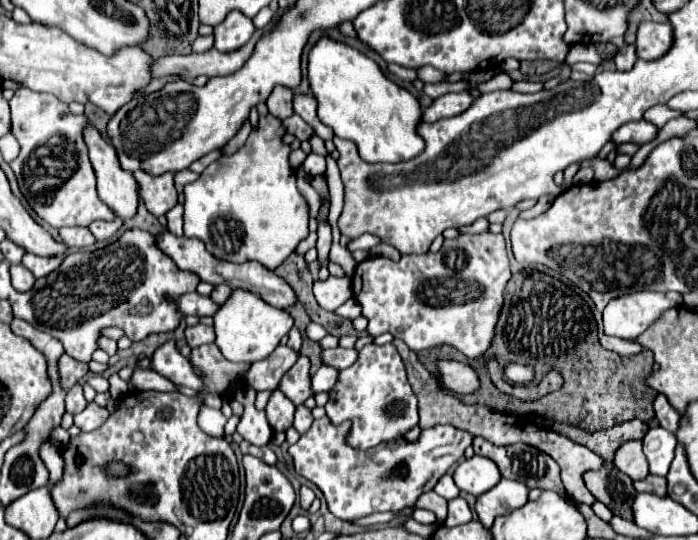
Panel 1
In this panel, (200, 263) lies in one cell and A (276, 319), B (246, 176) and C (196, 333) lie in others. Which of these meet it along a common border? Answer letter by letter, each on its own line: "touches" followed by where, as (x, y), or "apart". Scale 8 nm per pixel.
A: touches (259, 298)
B: touches (225, 259)
C: apart

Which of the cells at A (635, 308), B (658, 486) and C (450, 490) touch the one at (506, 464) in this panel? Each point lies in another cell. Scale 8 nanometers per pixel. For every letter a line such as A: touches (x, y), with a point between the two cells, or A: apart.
A: apart
B: apart
C: apart

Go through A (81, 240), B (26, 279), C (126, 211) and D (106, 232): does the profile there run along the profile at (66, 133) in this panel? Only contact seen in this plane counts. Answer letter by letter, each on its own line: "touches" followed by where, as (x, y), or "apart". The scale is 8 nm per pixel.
A: touches (74, 226)
B: apart
C: touches (95, 173)
D: touches (101, 220)

